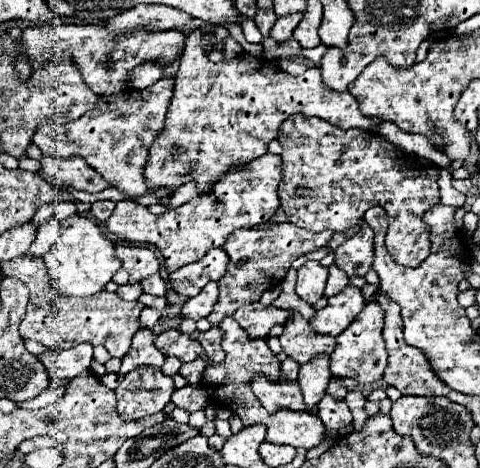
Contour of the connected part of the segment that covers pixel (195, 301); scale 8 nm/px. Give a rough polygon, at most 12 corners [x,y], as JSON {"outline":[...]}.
{"outline":[[217,283],[185,301],[183,319],[207,317],[219,295]]}

